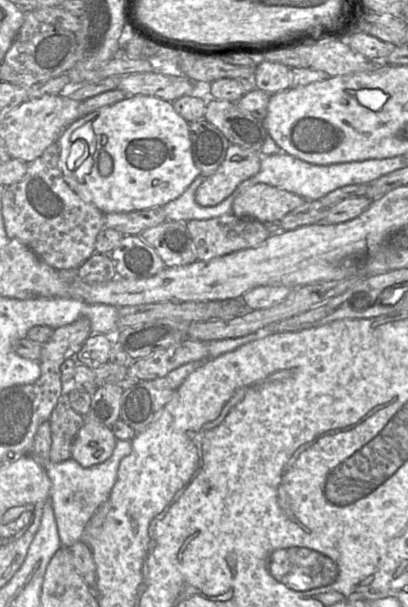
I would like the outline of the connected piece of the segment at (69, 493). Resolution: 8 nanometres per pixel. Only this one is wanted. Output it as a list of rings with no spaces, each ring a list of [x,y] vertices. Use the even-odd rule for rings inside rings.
[[[117,440],[112,455],[105,462],[89,468],[83,468],[72,458],[60,463],[53,463],[49,459],[40,461],[51,481],[50,503],[62,547],[69,548],[81,541],[88,521],[99,506],[108,499],[115,485],[121,460],[129,455],[131,450],[130,440]]]

